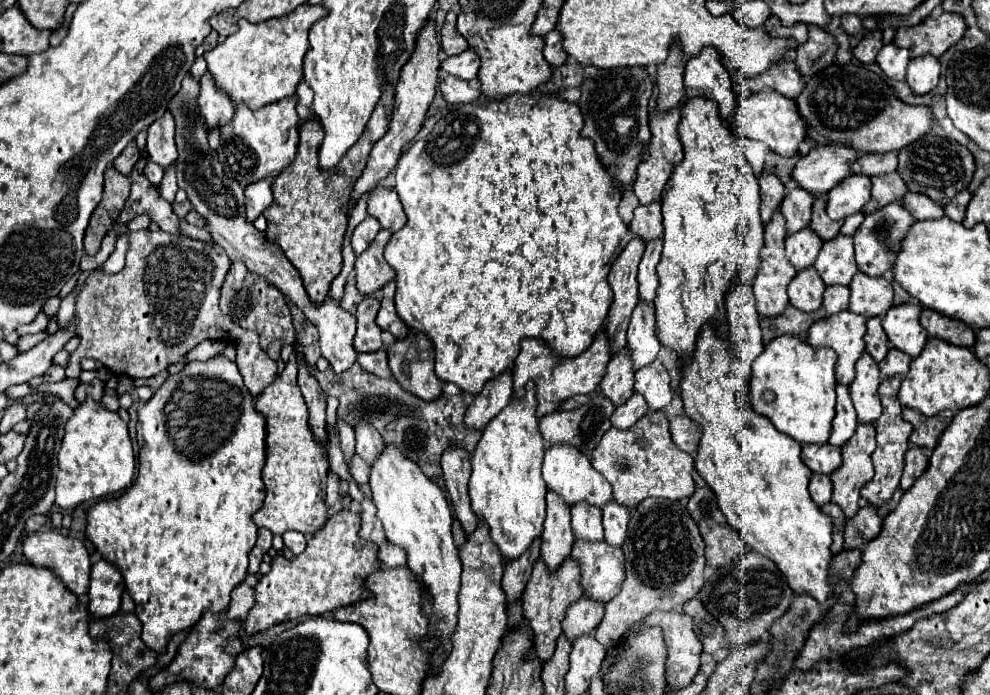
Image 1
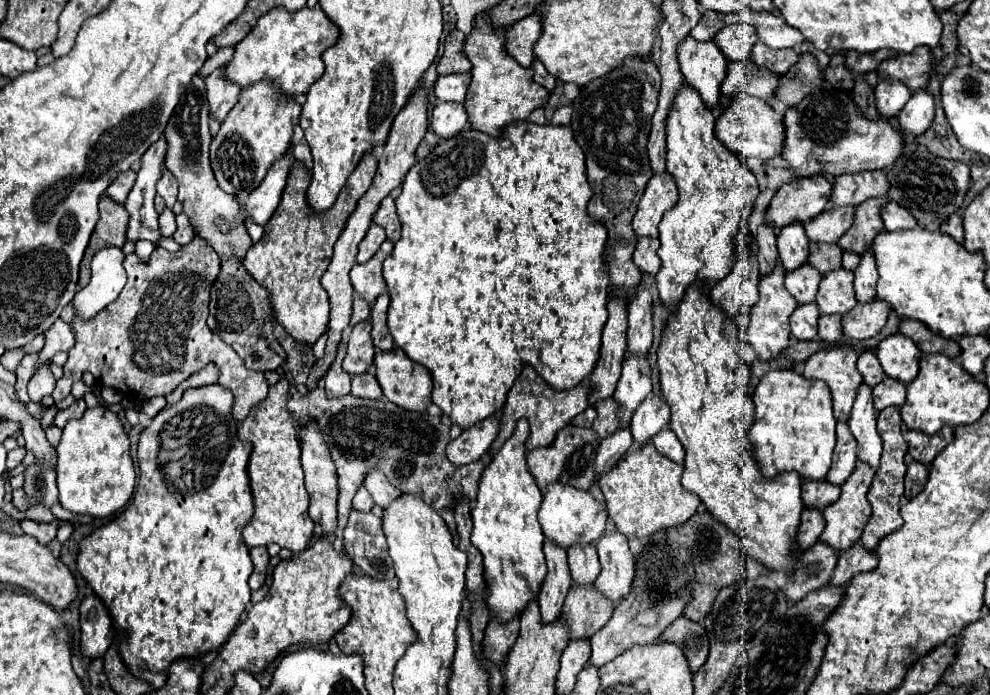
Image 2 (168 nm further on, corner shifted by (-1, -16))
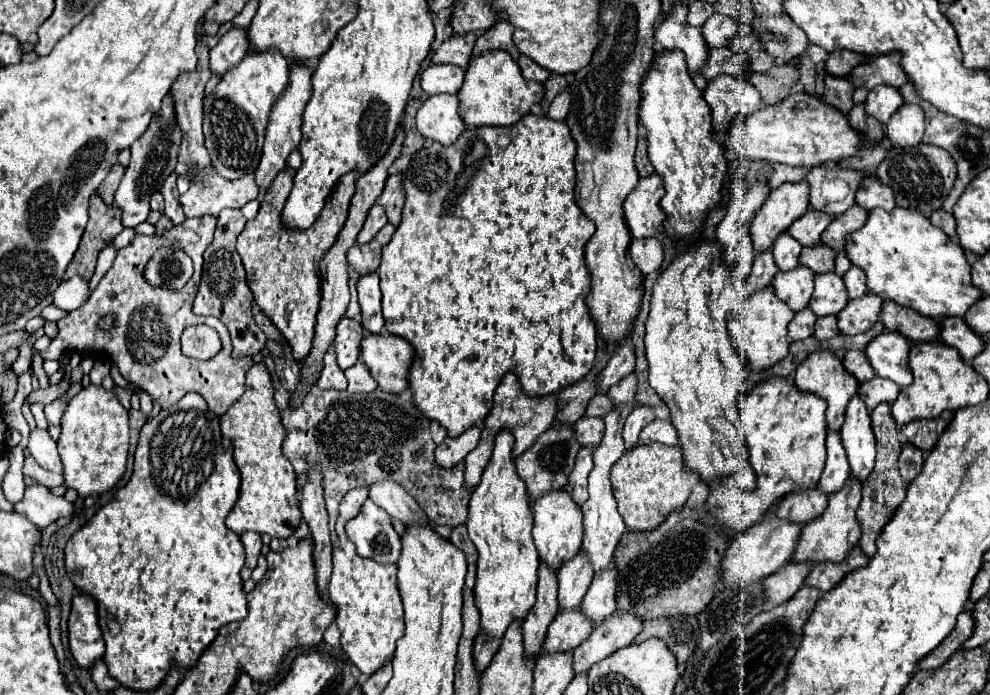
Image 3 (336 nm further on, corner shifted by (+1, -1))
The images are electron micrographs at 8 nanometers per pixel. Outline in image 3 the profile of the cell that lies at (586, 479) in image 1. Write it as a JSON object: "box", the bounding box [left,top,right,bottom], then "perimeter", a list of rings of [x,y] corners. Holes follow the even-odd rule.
{"box":[533,489,583,569],"perimeter":[[[553,489],[551,493],[545,493],[537,503],[533,503],[533,515],[535,515],[535,525],[533,525],[533,541],[539,551],[539,557],[549,563],[549,567],[559,569],[563,561],[571,559],[577,555],[581,549],[581,539],[583,539],[583,521],[581,521],[581,507],[565,493],[565,489]]]}

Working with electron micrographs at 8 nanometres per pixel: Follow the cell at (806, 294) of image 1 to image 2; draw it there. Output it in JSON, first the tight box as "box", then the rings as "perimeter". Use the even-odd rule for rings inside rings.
{"box":[791,304,819,342],"perimeter":[[[815,304],[807,306],[797,306],[797,310],[791,316],[791,336],[801,342],[809,342],[817,338],[817,320],[819,320],[819,310]]]}

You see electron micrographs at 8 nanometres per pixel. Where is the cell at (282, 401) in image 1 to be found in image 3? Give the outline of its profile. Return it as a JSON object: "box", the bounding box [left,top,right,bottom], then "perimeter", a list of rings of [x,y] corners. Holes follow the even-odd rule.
{"box":[221,363,303,539],"perimeter":[[[257,363],[249,369],[247,391],[225,415],[221,415],[221,431],[225,443],[233,445],[233,459],[241,471],[241,495],[225,523],[237,535],[255,531],[289,539],[303,517],[297,501],[297,475],[291,461],[283,455],[285,429],[275,405],[275,387],[265,363]]]}

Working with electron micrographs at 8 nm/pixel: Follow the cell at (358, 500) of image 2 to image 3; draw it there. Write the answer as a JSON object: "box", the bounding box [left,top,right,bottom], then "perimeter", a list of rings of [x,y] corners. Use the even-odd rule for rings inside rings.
{"box":[329,487,403,677],"perimeter":[[[367,487],[351,489],[339,507],[337,535],[341,549],[333,553],[333,575],[329,581],[329,601],[337,605],[337,627],[341,631],[341,647],[349,661],[365,675],[371,677],[385,663],[393,659],[395,641],[403,635],[403,603],[397,591],[397,565],[381,565],[373,559],[363,559],[357,555],[355,545],[345,537],[345,523],[355,517],[369,497]]]}

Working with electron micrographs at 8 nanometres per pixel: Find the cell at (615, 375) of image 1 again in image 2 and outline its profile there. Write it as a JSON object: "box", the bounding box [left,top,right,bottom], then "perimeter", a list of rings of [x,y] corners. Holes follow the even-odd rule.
{"box":[593,398,619,440],"perimeter":[[[607,398],[599,402],[595,408],[597,408],[597,420],[593,422],[593,432],[603,440],[619,428],[619,420],[615,416],[615,400]]]}

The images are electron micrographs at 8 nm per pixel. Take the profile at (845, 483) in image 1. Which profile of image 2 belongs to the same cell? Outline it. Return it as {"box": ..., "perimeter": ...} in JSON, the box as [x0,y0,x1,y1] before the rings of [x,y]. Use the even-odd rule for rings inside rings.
{"box":[819,464,875,552],"perimeter":[[[857,464],[853,476],[847,480],[847,484],[841,486],[841,496],[835,504],[831,504],[831,508],[823,510],[823,518],[825,518],[825,528],[819,536],[819,540],[827,546],[831,546],[833,550],[841,552],[851,548],[855,542],[859,542],[863,528],[867,524],[867,520],[871,518],[871,506],[867,502],[867,492],[871,486],[875,472],[871,472],[871,468],[867,468],[867,464]]]}

